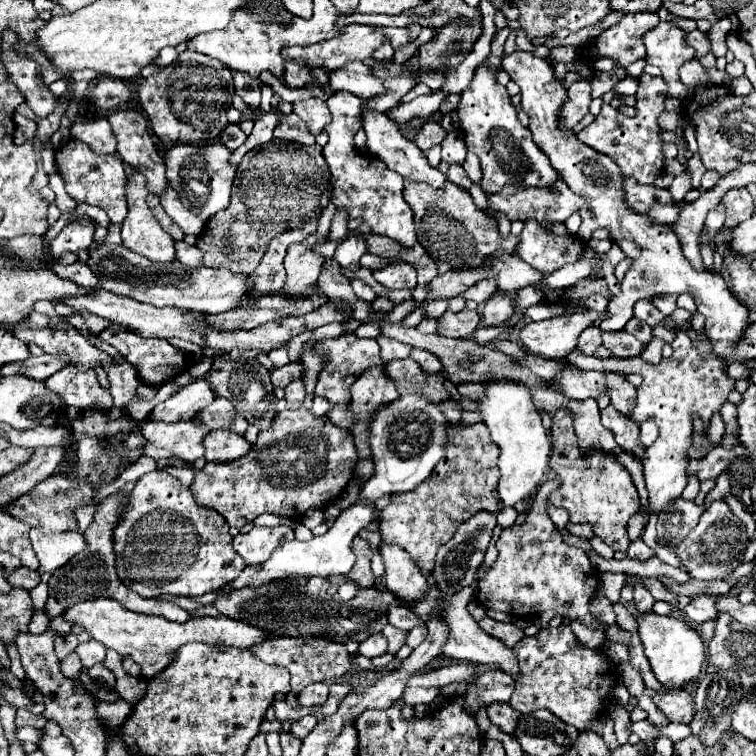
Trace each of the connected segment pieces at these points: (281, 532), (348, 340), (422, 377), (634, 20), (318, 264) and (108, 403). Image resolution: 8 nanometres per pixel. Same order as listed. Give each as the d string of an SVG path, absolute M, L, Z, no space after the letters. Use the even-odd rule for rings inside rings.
M289 525L279 527L253 527L247 535L237 535L233 539L233 549L243 557L247 565L261 565L267 557L281 545L293 539L293 529Z
M347 333L337 339L323 339L317 343L317 347L329 353L329 363L319 373L315 395L327 397L331 403L351 401L349 387L351 383L355 383L355 377L359 377L359 373L363 373L363 369L369 369L371 365L383 365L383 359L379 355L379 345L375 339L359 339L357 335Z
M403 359L403 361L391 361L385 365L387 377L397 383L399 395L423 395L431 403L439 403L443 399L449 399L443 383L445 377L441 373L429 375L425 373L413 359Z
M635 13L625 15L617 25L603 31L593 45L589 47L589 55L597 57L611 57L619 65L631 65L637 59L645 57L643 49L643 33L659 25L657 13Z
M321 237L317 239L315 245L303 245L303 243L289 245L287 257L285 257L285 269L287 269L285 293L287 295L301 295L305 293L307 287L317 283L325 257L315 253L315 247L323 245L325 241L327 239Z
M67 365L47 381L47 389L57 393L65 405L79 407L81 411L109 411L113 407L113 397L109 389L101 387L95 371L77 371L75 367Z

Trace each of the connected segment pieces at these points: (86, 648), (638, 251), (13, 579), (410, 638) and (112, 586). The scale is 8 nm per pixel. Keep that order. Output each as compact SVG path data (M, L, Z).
M87 641L87 643L79 643L79 647L75 649L81 657L83 667L93 667L95 663L105 661L105 645L99 641Z
M513 51L511 55L503 57L503 69L521 87L521 105L531 119L529 129L535 143L549 157L551 165L557 169L567 187L585 199L585 205L579 209L583 221L577 235L587 243L595 229L609 229L611 241L621 245L625 257L633 261L633 265L625 273L625 279L621 281L619 295L611 297L611 303L607 307L611 317L601 323L601 331L623 329L633 315L633 305L639 299L691 293L697 311L705 315L705 329L709 341L713 343L713 353L721 359L729 359L735 343L741 341L745 329L751 325L749 309L741 301L737 301L737 297L727 289L725 279L719 273L707 269L697 271L689 265L689 261L683 257L679 239L669 225L659 225L649 215L639 215L627 207L627 203L623 201L623 175L619 165L615 165L611 157L597 153L589 145L583 145L573 131L563 133L559 129L559 113L567 101L567 91L557 81L553 65L547 59L535 57L527 51Z
M19 567L11 577L9 577L9 583L13 587L25 587L27 591L31 591L33 587L37 587L41 581L41 575L35 573L35 571L29 571L25 567Z
M415 627L415 629L411 629L407 633L407 645L415 649L415 647L419 647L423 643L425 637L427 637L427 627Z
M115 493L115 495L109 495L107 499L101 499L101 503L95 511L95 519L85 531L85 541L87 541L85 551L75 555L65 567L57 569L51 575L51 579L49 579L49 599L47 599L47 605L45 605L49 617L61 615L63 611L67 611L71 605L75 605L79 601L107 597L107 599L119 601L125 609L135 611L135 613L163 615L169 621L187 621L187 619L191 619L189 613L185 609L181 609L179 605L169 603L169 601L143 599L119 581L119 577L115 573L115 551L113 551L113 533L111 533L111 529L115 529L115 517L119 517L119 509L123 509L123 501L127 501L127 493Z

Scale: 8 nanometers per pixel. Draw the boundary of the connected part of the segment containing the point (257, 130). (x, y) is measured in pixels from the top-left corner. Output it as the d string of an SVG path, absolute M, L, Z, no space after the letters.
M269 111L269 113L259 115L259 117L255 119L253 133L247 137L247 141L245 141L241 147L237 147L237 149L231 153L231 165L239 165L241 159L243 159L243 155L245 155L247 151L251 151L251 149L255 149L255 147L259 147L259 145L269 143L269 141L273 139L273 129L275 129L275 125L279 123L279 119L281 119L281 113L279 113L279 111Z

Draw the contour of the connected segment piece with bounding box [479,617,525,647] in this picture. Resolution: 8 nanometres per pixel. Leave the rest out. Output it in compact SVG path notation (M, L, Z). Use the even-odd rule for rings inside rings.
M483 617L483 619L479 621L479 625L481 625L481 629L483 629L485 633L489 633L489 635L501 639L507 647L515 647L515 645L523 639L523 635L525 635L523 629L519 629L517 625L493 621L491 617Z

